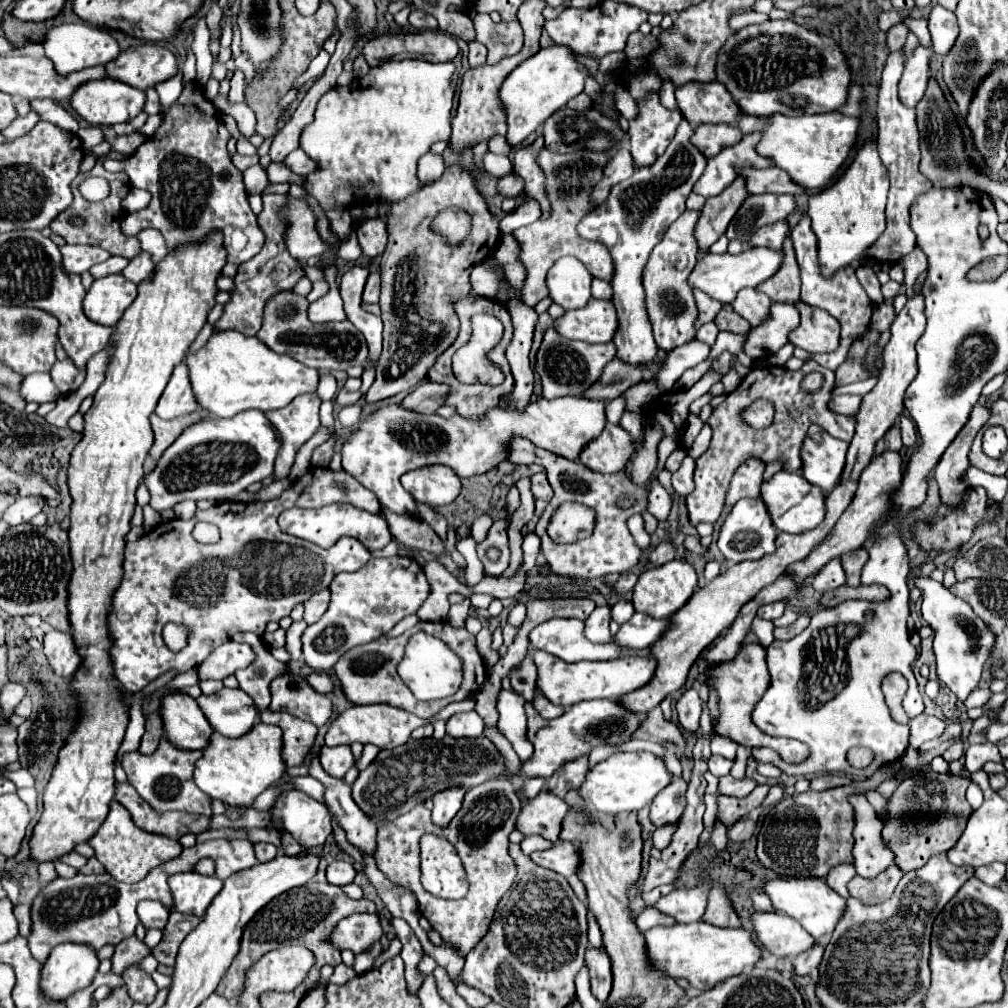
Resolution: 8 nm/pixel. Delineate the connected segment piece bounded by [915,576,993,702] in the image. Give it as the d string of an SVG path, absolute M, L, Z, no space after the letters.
M915 576L915 586L921 590L923 618L935 632L933 650L937 658L937 678L941 684L949 686L959 702L965 702L969 692L975 690L981 680L983 664L987 664L989 658L989 646L993 646L993 634L989 634L985 622L973 614L971 606L945 590L943 584L929 576Z

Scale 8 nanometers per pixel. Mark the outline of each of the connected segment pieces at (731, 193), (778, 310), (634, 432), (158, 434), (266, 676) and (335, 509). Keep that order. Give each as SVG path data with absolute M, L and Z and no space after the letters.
M737 178L721 194L707 198L697 224L699 248L707 250L713 242L717 242L725 234L731 218L737 214L739 206L747 196L749 192L745 188L745 178Z
M771 304L771 314L773 318L769 318L769 322L765 322L765 326L757 326L757 330L749 330L747 334L747 342L743 346L743 350L747 352L747 356L751 356L753 360L765 356L765 350L773 352L777 350L777 346L785 346L789 342L789 332L793 332L799 326L799 310L793 304Z
M625 412L621 418L621 426L633 436L633 440L643 444L643 424L641 424L641 414L637 412Z
M197 410L189 416L181 416L181 418L173 418L173 420L161 420L153 414L151 426L153 426L153 432L155 432L155 444L151 448L151 460L157 462L161 458L161 454L181 436L181 432L185 428L189 428L191 424L197 424L203 418L209 418L207 410Z
M237 634L233 636L233 640L249 644L257 656L245 670L237 670L235 678L239 680L241 690L245 690L257 702L257 708L265 710L265 706L269 706L271 702L269 684L287 670L287 664L275 660L257 634Z
M329 504L329 506L319 508L319 510L294 507L281 513L281 516L279 516L279 526L281 526L281 530L285 534L297 536L301 540L313 542L313 544L323 546L323 548L331 548L341 536L357 538L371 552L379 550L379 548L385 548L393 540L387 522L379 514L371 514L367 510L355 508L353 504Z

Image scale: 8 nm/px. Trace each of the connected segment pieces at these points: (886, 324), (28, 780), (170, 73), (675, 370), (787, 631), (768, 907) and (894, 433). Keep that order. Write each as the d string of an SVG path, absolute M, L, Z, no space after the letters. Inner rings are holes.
M883 302L879 306L875 306L873 310L873 318L871 318L871 328L879 330L879 332L885 332L891 328L895 320L895 308L891 302Z
M21 768L13 772L5 771L2 776L11 780L18 789L33 787L35 784L35 780L33 776L30 774L29 770L27 770L26 768Z
M145 44L121 52L113 62L109 62L107 70L111 78L121 80L133 88L147 90L173 78L179 66L175 54L167 48Z
M691 340L689 344L683 344L679 346L677 350L669 352L667 356L667 362L665 366L659 370L657 374L657 382L659 382L659 390L665 394L669 392L675 382L679 380L679 376L687 370L687 368L693 368L697 366L699 362L703 362L707 356L709 356L709 350L711 346L701 342L701 340Z
M799 616L791 626L785 626L785 628L775 628L773 634L777 640L789 640L793 636L797 636L805 626L809 624L809 616Z
M753 892L751 898L753 898L753 906L755 906L757 912L773 912L775 910L771 900L763 892Z
M895 424L893 428L889 428L885 432L885 436L875 444L875 454L881 454L885 450L899 450L903 448L901 444L901 430L899 430L899 424Z

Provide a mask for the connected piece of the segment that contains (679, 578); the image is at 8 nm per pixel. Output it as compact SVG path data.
M671 560L663 566L641 572L641 576L633 588L633 606L637 612L653 614L653 618L667 618L685 606L685 602L693 596L695 588L697 588L695 568L685 560Z

